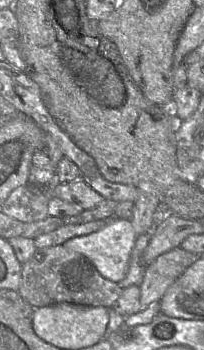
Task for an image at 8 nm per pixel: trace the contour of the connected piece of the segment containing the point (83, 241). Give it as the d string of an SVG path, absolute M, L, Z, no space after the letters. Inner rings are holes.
M114 217L102 229L88 235L73 237L62 245L88 258L105 279L118 283L127 274L131 252L137 237L130 220Z

